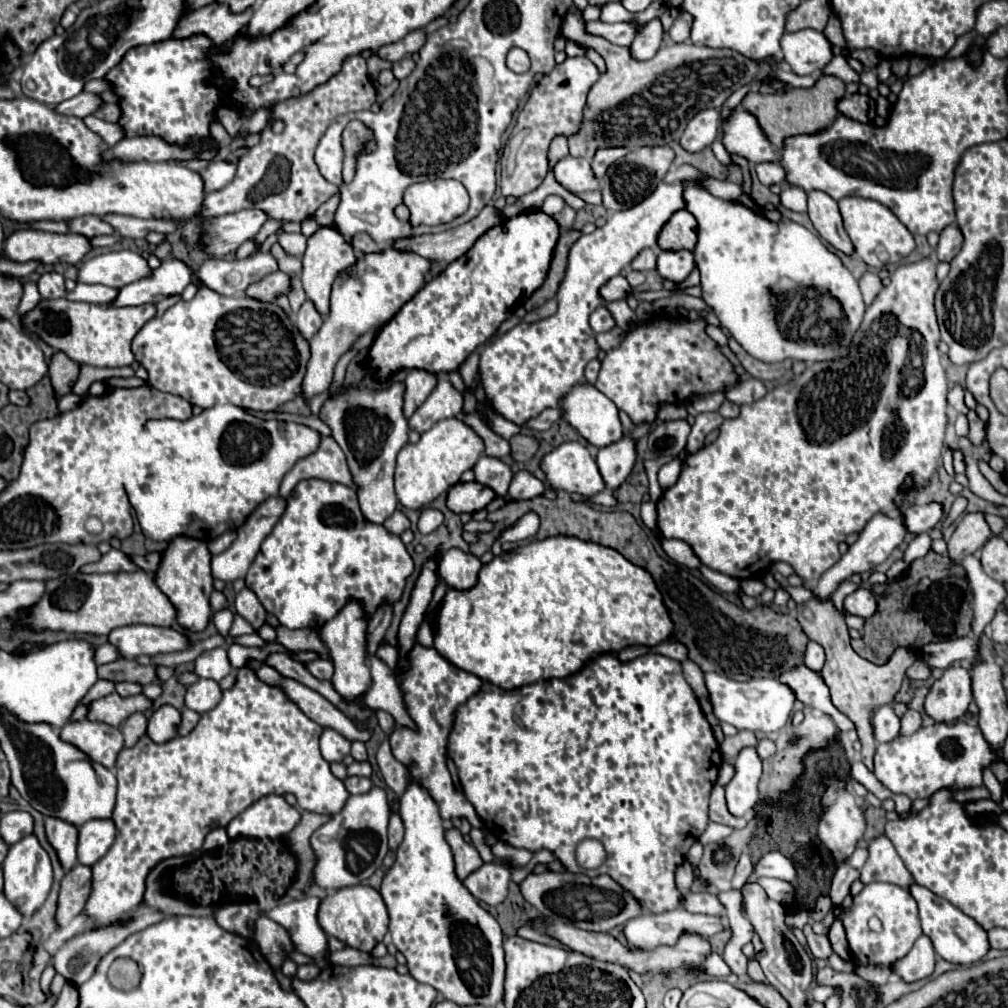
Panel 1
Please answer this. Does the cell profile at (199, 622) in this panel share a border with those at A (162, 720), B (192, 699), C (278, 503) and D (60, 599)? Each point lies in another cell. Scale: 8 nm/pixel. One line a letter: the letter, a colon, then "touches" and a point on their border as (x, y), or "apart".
A: apart
B: apart
C: touches (211, 567)
D: touches (166, 595)

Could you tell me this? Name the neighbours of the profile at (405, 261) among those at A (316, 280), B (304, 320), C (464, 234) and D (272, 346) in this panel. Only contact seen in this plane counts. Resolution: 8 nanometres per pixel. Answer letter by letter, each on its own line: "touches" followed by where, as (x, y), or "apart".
A: touches (333, 282)
B: touches (318, 329)
C: touches (413, 251)
D: touches (306, 367)

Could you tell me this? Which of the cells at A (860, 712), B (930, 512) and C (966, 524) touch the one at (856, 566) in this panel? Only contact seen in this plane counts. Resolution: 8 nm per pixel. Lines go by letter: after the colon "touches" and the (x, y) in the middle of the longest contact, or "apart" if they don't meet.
A: touches (820, 597)
B: touches (904, 521)
C: apart

